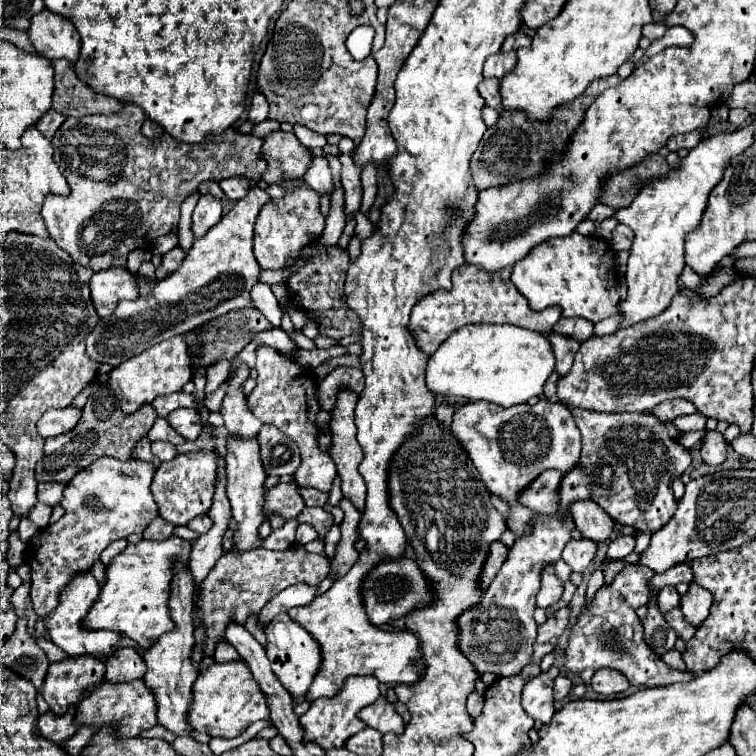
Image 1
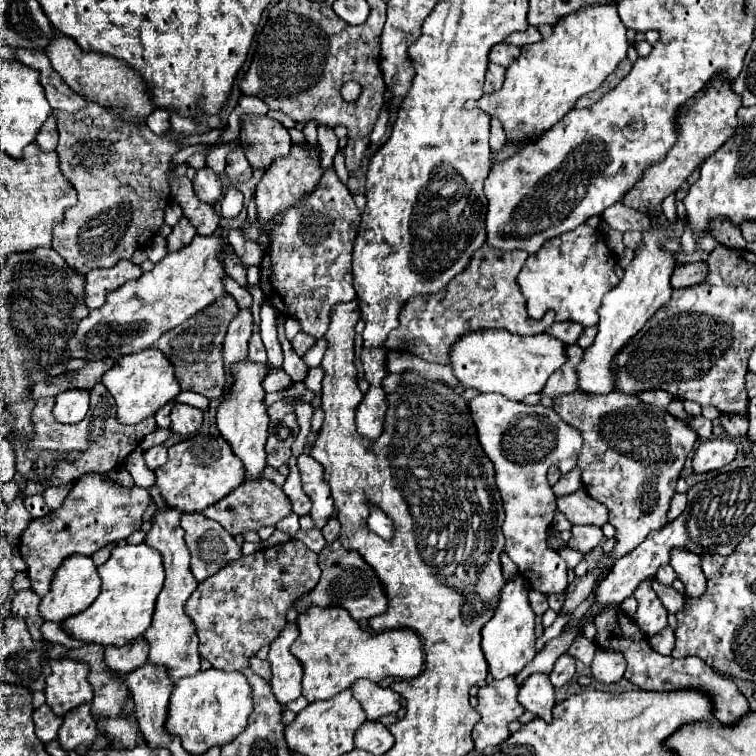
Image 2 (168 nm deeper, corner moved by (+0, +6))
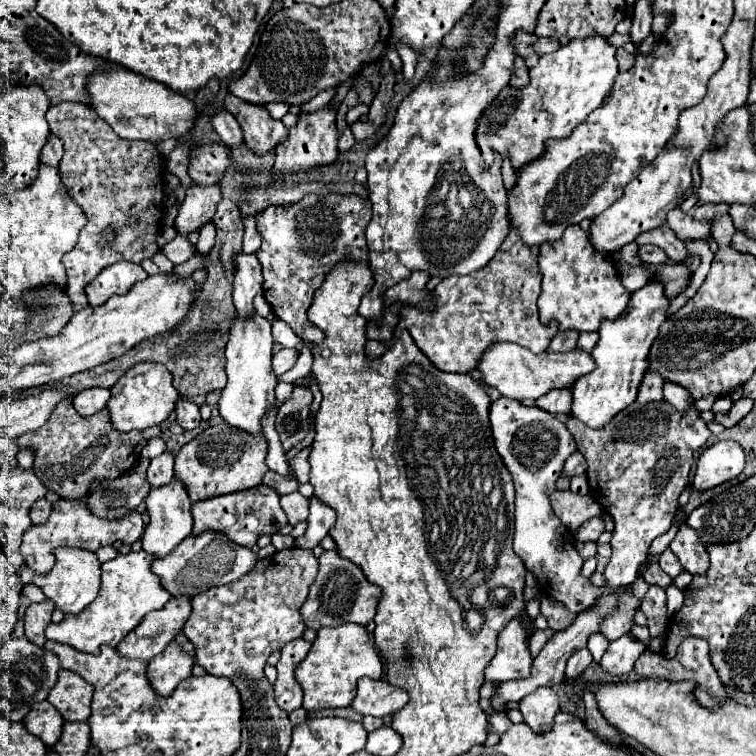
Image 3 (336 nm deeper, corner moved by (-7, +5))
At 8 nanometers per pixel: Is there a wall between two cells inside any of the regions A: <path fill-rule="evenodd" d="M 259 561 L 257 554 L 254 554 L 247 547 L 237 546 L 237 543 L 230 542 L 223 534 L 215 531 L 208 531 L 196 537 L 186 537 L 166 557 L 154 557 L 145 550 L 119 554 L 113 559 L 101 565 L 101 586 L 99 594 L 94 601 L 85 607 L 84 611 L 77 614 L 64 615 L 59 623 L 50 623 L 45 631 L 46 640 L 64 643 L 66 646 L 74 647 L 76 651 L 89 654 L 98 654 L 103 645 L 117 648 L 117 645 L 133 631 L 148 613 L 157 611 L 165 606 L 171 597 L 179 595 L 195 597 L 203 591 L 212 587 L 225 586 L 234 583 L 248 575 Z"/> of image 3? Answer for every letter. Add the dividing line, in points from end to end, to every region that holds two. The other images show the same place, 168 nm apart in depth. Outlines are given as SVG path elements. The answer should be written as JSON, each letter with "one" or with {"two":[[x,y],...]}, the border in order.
{"A":{"two":[[155,557],[149,564],[149,569],[160,582],[160,586],[172,596]]}}

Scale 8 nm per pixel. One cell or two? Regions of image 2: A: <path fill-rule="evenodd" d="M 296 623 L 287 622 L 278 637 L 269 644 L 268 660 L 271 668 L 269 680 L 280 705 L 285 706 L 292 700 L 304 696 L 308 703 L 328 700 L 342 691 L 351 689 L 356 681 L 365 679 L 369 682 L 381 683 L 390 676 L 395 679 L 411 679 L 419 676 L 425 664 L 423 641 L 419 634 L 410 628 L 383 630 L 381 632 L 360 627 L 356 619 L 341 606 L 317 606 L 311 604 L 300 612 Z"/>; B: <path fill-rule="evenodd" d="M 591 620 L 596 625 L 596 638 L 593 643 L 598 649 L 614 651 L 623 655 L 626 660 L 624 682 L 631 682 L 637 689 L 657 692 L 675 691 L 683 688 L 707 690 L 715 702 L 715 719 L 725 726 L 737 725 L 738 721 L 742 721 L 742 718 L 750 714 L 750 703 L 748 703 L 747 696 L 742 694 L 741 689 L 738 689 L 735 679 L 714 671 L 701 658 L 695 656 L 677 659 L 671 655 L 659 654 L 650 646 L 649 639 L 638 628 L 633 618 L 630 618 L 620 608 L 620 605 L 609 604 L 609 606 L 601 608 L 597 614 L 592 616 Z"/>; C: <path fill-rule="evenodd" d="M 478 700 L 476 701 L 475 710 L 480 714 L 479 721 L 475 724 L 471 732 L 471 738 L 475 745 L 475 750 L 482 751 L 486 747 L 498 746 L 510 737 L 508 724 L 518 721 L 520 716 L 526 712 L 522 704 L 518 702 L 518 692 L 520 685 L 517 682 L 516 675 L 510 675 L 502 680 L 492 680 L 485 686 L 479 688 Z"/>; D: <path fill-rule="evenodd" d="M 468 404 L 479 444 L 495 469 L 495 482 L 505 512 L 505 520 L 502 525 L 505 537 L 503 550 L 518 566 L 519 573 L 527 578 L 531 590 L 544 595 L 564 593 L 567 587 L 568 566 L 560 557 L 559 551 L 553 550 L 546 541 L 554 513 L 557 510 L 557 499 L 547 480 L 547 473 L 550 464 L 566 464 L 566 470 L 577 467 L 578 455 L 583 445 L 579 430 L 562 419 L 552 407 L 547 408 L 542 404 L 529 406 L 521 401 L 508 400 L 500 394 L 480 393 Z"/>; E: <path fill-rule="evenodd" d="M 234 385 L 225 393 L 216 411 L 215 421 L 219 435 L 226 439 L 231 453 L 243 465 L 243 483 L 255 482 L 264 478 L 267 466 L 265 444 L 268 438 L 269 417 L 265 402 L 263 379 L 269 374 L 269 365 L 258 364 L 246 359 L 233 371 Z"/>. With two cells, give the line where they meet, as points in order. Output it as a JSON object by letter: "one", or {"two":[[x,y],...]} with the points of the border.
{"A":{"two":[[295,623],[298,634],[291,643],[290,650],[301,664],[302,694]]},"B":"one","C":"one","D":"one","E":"one"}

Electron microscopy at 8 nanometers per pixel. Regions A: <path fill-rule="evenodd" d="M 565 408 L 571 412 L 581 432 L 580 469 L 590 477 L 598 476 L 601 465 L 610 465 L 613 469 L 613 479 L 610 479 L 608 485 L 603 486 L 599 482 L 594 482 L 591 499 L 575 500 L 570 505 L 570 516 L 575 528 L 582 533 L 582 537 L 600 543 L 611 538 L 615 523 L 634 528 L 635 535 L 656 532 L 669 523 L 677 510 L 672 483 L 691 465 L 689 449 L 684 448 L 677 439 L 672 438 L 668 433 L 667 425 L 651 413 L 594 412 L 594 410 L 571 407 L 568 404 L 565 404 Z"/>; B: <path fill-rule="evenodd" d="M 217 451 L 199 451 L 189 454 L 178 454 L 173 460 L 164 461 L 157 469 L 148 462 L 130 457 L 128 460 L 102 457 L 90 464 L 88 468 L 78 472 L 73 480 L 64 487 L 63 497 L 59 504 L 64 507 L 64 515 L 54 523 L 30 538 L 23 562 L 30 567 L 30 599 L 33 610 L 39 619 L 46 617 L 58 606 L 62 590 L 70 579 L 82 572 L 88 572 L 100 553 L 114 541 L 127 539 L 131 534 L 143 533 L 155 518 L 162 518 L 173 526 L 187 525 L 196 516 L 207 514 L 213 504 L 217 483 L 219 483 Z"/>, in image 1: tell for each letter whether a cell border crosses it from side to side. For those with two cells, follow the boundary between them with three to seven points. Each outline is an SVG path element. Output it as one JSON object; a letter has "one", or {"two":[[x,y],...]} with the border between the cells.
{"A":{"two":[[591,500],[595,501],[615,522]]},"B":{"two":[[156,469],[150,481],[150,490],[159,516]]}}

